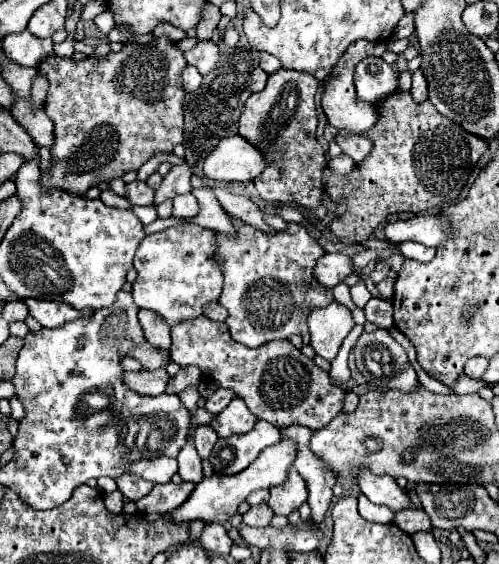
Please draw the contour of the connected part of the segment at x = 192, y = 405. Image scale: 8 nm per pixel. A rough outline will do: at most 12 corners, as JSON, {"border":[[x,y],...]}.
{"border":[[196,388],[180,392],[182,404],[190,412],[198,408],[201,396]]}

